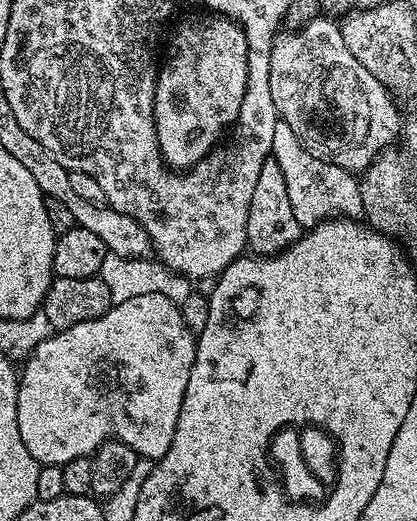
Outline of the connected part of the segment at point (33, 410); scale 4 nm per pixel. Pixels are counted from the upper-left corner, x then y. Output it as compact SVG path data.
M142 293L142 297L130 297L130 301L113 303L105 315L94 321L82 321L82 325L70 325L70 329L56 331L23 361L18 375L16 400L18 433L22 433L22 445L26 445L30 457L34 457L41 465L63 465L83 455L91 456L107 439L117 439L130 445L130 449L134 449L141 459L160 459L170 449L170 441L174 441L174 429L178 425L178 413L182 413L182 397L186 397L186 381L190 381L190 369L194 369L195 356L196 335L186 325L179 302L173 296L162 293Z

